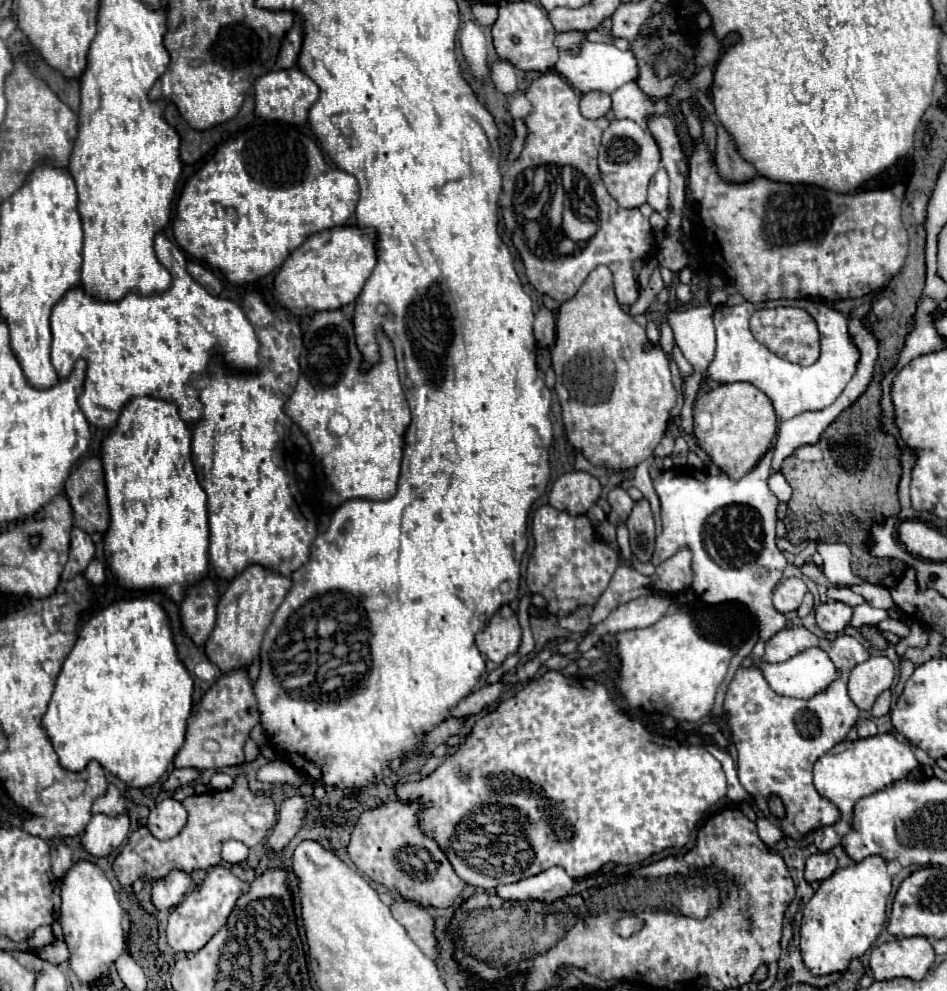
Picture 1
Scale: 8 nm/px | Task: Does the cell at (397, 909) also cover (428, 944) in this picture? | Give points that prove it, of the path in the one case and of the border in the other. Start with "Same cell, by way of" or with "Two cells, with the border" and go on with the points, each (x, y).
Same cell, by way of (422, 919)

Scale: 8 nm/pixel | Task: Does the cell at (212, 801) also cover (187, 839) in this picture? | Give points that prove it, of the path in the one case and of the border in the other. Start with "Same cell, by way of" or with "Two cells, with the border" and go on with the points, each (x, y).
Same cell, by way of (186, 838)

